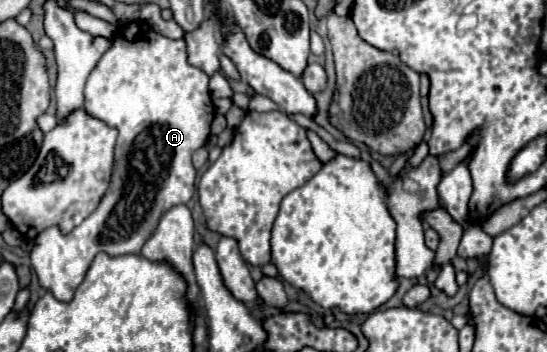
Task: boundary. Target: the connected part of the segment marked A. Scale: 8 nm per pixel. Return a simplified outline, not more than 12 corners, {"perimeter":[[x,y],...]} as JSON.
{"perimeter":[[118,30],[84,88],[120,132],[100,206],[30,260],[70,302],[192,198],[214,118],[182,40]]}

